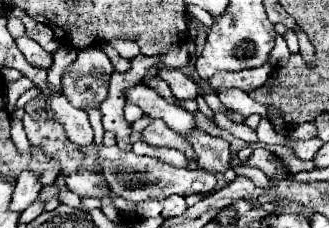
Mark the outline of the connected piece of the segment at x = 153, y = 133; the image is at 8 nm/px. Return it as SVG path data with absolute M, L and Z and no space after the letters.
M152 120L152 124L150 124L142 134L144 134L144 142L148 142L148 144L152 144L152 146L176 148L176 150L180 150L188 160L196 160L194 148L190 148L190 142L184 140L180 134L172 132L170 128L166 128L166 124L162 124L162 120Z

